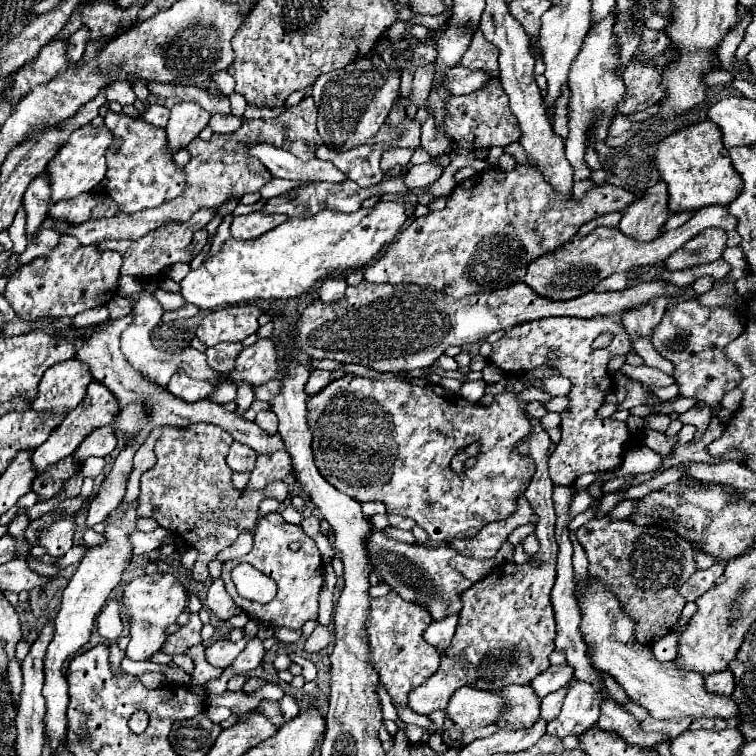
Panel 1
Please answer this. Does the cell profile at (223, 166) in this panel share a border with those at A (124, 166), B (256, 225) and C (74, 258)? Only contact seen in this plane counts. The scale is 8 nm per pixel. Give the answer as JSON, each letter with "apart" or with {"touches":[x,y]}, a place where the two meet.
{"A":{"touches":[162,202]},"B":"apart","C":{"touches":[77,239]}}

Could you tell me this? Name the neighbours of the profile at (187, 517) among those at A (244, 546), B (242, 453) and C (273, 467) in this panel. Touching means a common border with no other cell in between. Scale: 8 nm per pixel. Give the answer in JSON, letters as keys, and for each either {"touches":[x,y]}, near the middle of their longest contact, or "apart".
{"A":{"touches":[235,541]},"B":{"touches":[225,458]},"C":{"touches":[266,486]}}

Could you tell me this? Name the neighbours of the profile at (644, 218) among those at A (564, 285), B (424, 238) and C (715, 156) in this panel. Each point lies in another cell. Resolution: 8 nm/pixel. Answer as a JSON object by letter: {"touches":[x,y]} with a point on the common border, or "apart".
{"A":{"touches":[635,239]},"B":{"touches":[630,204]},"C":{"touches":[667,194]}}

